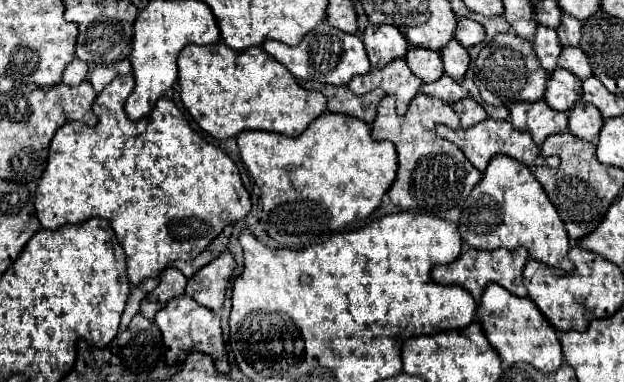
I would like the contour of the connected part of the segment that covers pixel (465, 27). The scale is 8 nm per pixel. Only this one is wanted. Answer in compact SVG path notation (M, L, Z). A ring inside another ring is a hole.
M462 17L462 19L458 19L458 33L456 33L454 37L456 37L464 47L474 47L474 45L478 45L478 43L484 41L486 31L484 31L484 27L482 27L480 23Z

